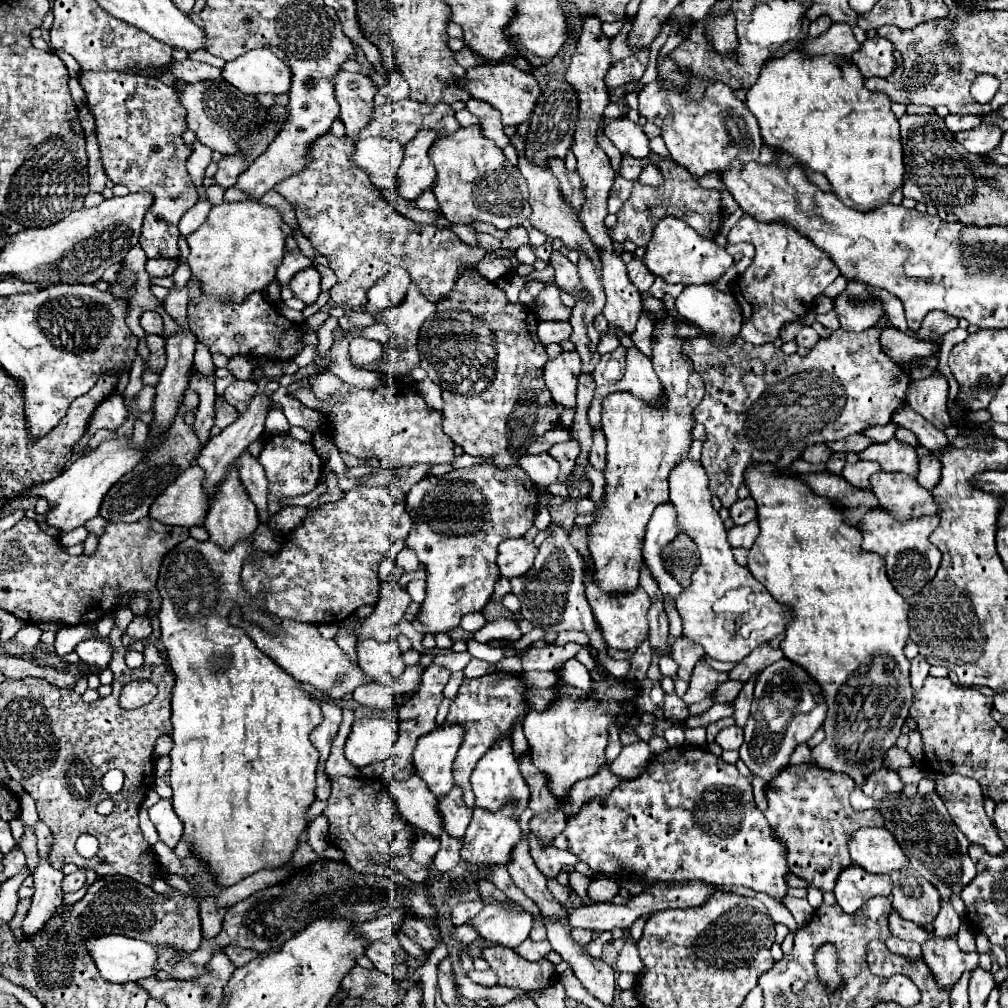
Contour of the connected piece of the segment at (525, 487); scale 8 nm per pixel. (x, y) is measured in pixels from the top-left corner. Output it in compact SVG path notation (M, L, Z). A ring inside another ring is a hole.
M476 464L444 478L422 478L406 496L408 512L412 516L412 532L406 546L412 548L426 568L426 600L420 604L416 620L428 634L446 632L460 624L464 614L482 610L490 602L494 582L500 578L496 566L498 544L508 538L520 538L532 528L538 512L538 490L522 468L500 470L494 464Z

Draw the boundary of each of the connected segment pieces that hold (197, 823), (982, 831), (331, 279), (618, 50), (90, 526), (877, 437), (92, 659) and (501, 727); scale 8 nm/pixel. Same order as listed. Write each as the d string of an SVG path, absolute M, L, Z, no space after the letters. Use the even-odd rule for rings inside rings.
M194 538L184 540L182 544L178 544L172 552L166 554L162 568L160 568L160 576L158 576L158 592L162 598L162 606L158 612L158 620L160 620L160 628L162 628L162 644L168 652L168 662L172 666L176 684L172 688L172 768L170 768L170 786L174 790L172 796L172 806L174 812L178 814L178 818L184 822L184 836L186 842L192 846L190 850L208 866L210 874L216 878L218 886L232 886L240 880L244 880L246 876L252 876L254 872L260 872L264 868L282 868L284 864L288 864L288 860L292 860L292 852L296 852L296 844L300 834L306 830L308 826L308 808L312 806L312 802L316 800L316 766L318 766L318 750L312 746L310 742L310 732L322 722L322 712L316 700L312 700L308 696L308 692L302 690L302 684L296 682L286 670L282 670L278 664L274 664L272 658L268 658L264 652L260 652L256 648L256 644L252 642L252 638L242 630L236 628L228 622L230 610L234 604L240 604L244 608L244 618L258 622L262 628L276 632L276 624L270 620L268 614L264 614L264 604L258 598L252 598L240 584L240 570L246 558L250 558L254 554L254 548L250 544L250 538L240 540L236 544L236 548L232 548L230 552L224 552L220 546L216 546L214 542L198 542Z
M950 774L950 776L940 776L936 778L936 792L940 794L940 798L944 800L954 824L962 830L962 834L972 842L972 844L980 844L984 846L990 854L1002 854L1006 850L1004 842L998 838L996 830L992 828L986 812L984 812L984 794L980 792L980 784L976 784L976 780L972 778L964 778L960 774Z
M316 266L316 268L322 274L322 292L324 290L330 290L336 284L336 274L332 272L330 266Z
M624 18L624 24L618 32L618 36L612 38L612 46L610 46L610 56L612 56L612 64L626 58L626 56L632 56L634 54L634 48L630 46L628 42L628 36L632 32L632 18Z
M96 516L96 518L88 520L88 522L84 524L84 528L86 528L90 534L94 534L96 538L100 538L102 532L104 532L104 528L106 528L106 520L102 520L100 516Z
M890 422L890 424L884 424L884 426L866 428L862 434L868 436L870 440L874 440L874 442L886 442L886 440L894 438L894 432L896 432L896 426Z
M82 640L74 652L80 656L82 662L86 664L96 664L106 668L112 660L112 650L106 642L98 642L98 640Z
M496 672L486 674L482 678L464 678L458 696L452 700L452 706L450 706L450 712L444 724L448 726L458 724L464 728L464 740L454 760L454 780L462 788L464 802L468 806L474 806L475 802L470 776L476 762L494 746L496 740L510 736L514 724L528 710L530 708L524 702L524 682L522 680L514 680L512 676L496 676Z

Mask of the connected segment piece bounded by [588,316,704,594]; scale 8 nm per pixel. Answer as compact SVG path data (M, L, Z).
M670 316L664 320L664 324L656 326L656 334L654 334L656 342L652 344L652 352L654 352L652 362L664 386L664 400L668 400L664 408L650 408L628 392L614 392L606 396L602 402L602 430L608 442L606 468L604 468L606 484L604 484L604 500L594 510L594 522L588 524L588 552L592 562L590 578L606 594L626 594L638 588L638 578L642 568L642 540L644 540L646 524L656 504L668 502L668 474L678 462L686 458L690 450L690 444L692 444L690 430L694 426L692 410L700 404L700 398L704 398L704 382L694 372L692 364L680 354L680 346L684 338L694 338L696 334L698 334L698 328L676 324Z

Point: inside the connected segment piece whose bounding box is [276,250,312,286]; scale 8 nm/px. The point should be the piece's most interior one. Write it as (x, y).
(294, 261)

